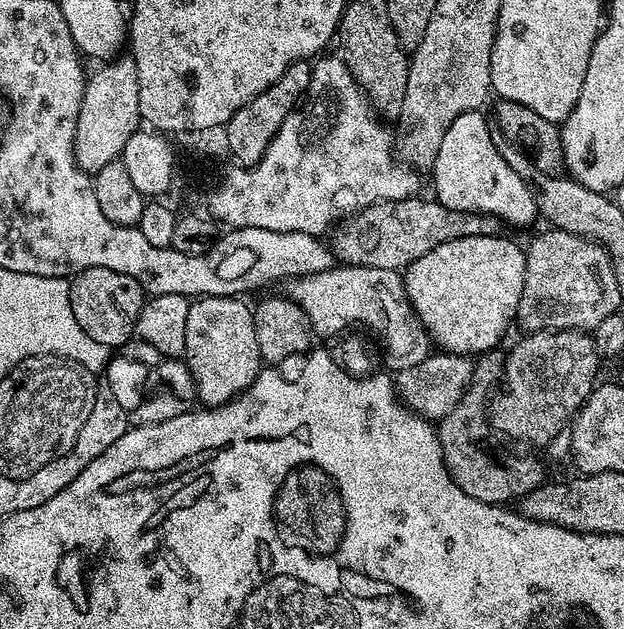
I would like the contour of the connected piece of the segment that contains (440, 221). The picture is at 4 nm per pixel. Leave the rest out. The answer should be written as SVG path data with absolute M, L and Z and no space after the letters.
M421 197L376 202L342 219L334 227L331 234L333 238L329 240L334 257L342 265L387 268L401 272L420 256L431 252L432 248L449 240L467 236L500 237L504 233L505 225L499 217L447 208L435 198L425 200Z

